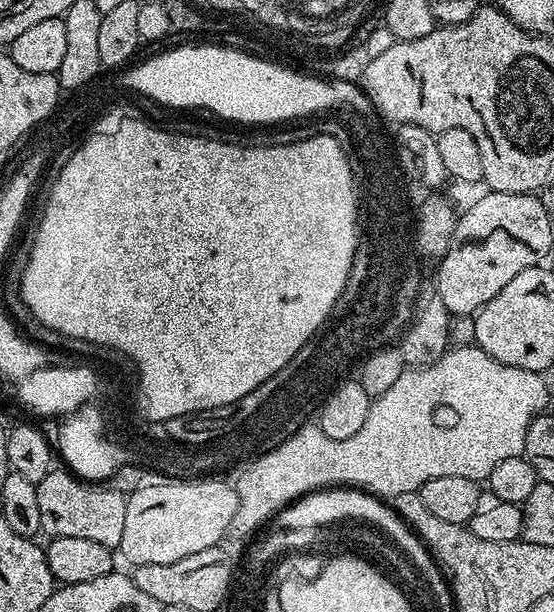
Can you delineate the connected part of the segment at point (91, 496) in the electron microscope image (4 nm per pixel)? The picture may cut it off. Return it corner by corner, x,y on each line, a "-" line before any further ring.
51,468
48,476
36,483
35,490
40,508
40,531
47,539
76,536
111,548
120,544
124,536
127,495
114,491
109,484
85,481
65,468

